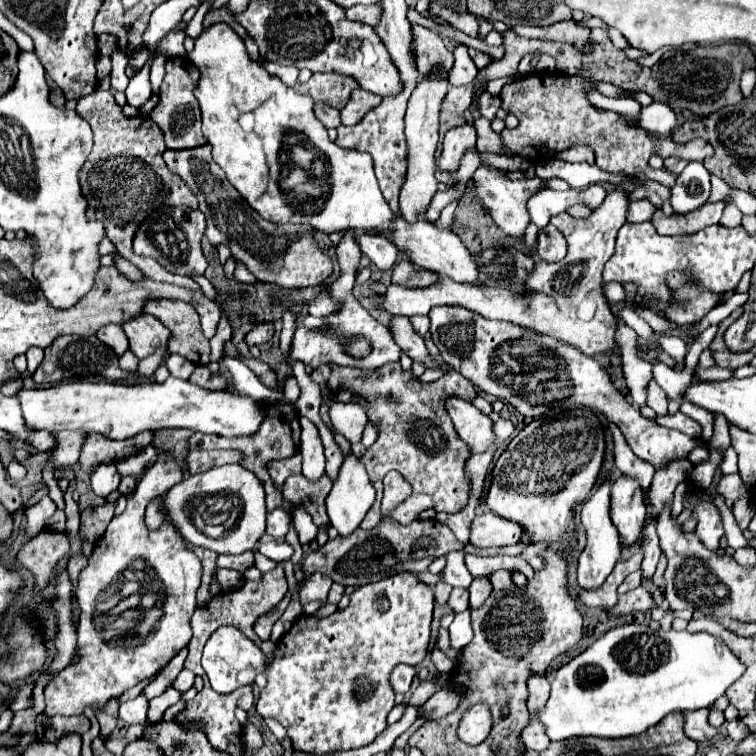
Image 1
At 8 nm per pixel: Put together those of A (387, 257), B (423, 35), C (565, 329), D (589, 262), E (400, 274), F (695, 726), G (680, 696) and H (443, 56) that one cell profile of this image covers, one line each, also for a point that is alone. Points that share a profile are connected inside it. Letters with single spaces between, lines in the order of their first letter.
A
B H
C D
E
F
G

